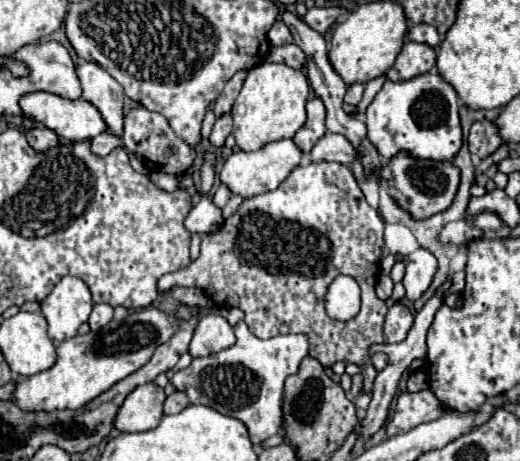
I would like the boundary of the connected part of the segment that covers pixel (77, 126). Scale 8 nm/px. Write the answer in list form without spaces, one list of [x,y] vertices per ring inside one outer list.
[[[34,91],[28,95],[20,97],[20,109],[22,115],[34,123],[42,123],[44,127],[56,131],[60,137],[68,139],[68,141],[86,141],[86,139],[94,139],[96,135],[106,131],[106,123],[102,121],[98,109],[94,109],[94,105],[90,105],[88,101],[76,99],[64,99],[58,97],[54,93],[46,93],[46,91]]]

